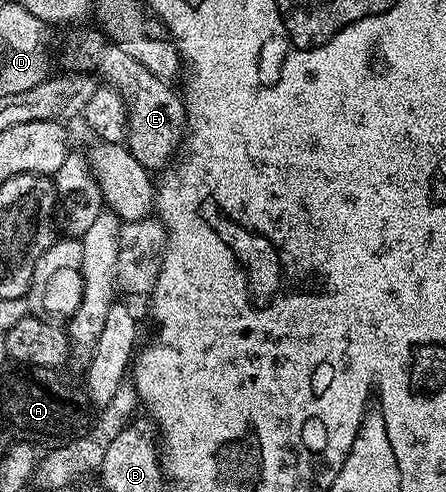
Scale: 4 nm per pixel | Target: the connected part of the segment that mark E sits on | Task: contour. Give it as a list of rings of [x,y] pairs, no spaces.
[[[99,30],[92,31],[81,32],[74,38],[73,45],[65,52],[68,67],[75,72],[90,73],[120,92],[129,115],[127,147],[144,168],[164,170],[170,167],[186,133],[184,99],[178,93],[176,96],[166,81],[155,78],[155,74],[151,74],[147,66],[139,66],[135,58],[130,58],[125,51],[119,50],[119,46],[111,43]]]

